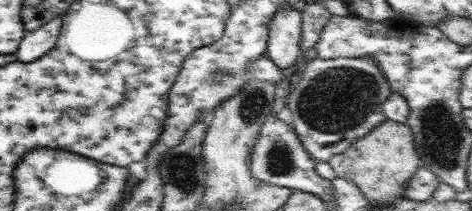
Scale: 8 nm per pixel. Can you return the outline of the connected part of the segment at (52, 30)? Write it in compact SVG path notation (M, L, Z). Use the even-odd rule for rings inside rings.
M62 16L47 22L37 30L26 31L25 36L21 39L19 50L17 50L17 61L35 62L43 54L47 54L53 45L57 43L61 34Z

